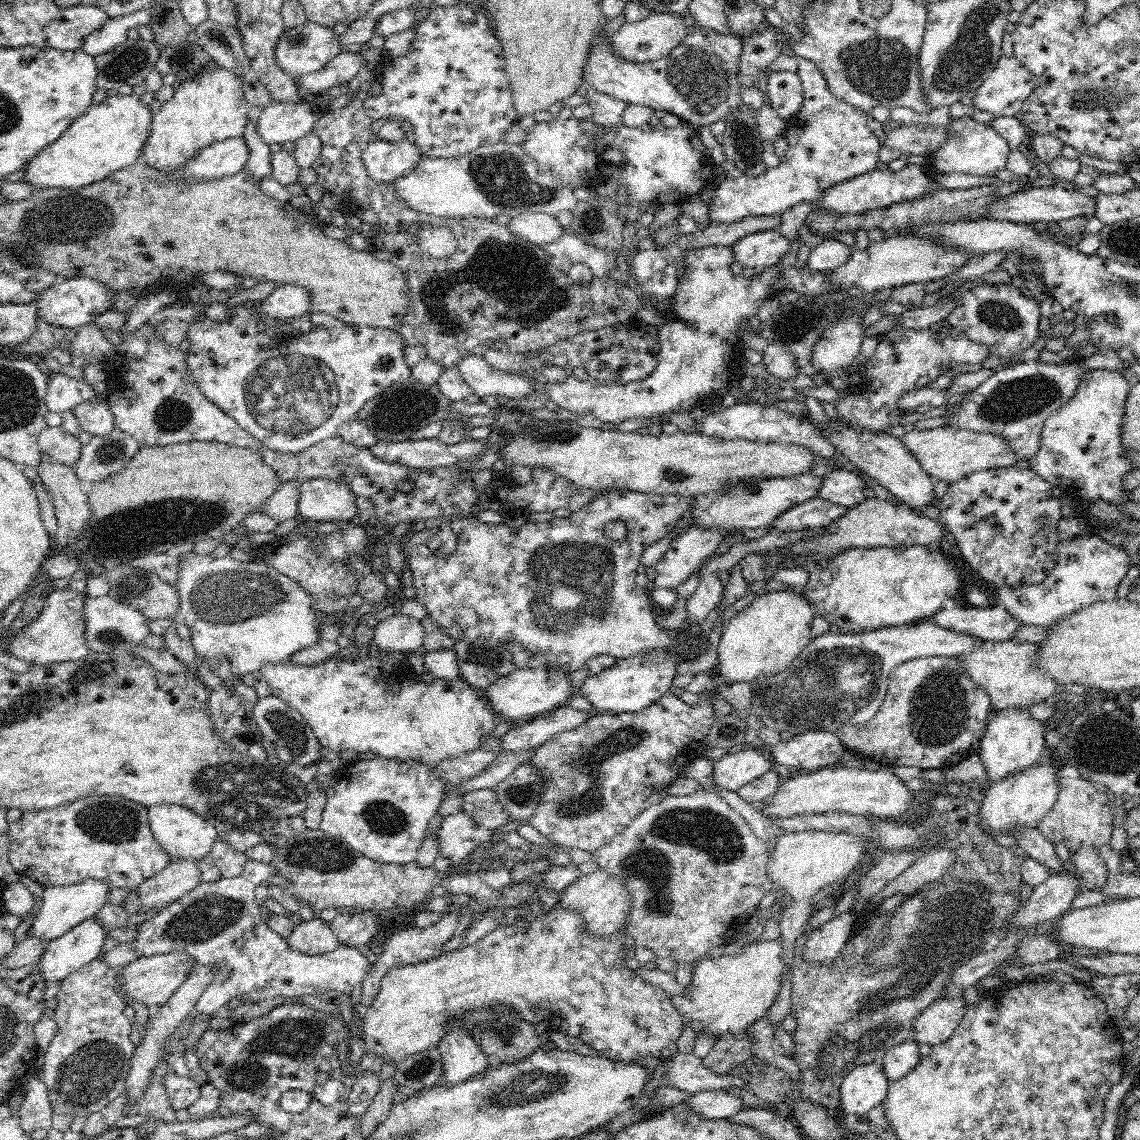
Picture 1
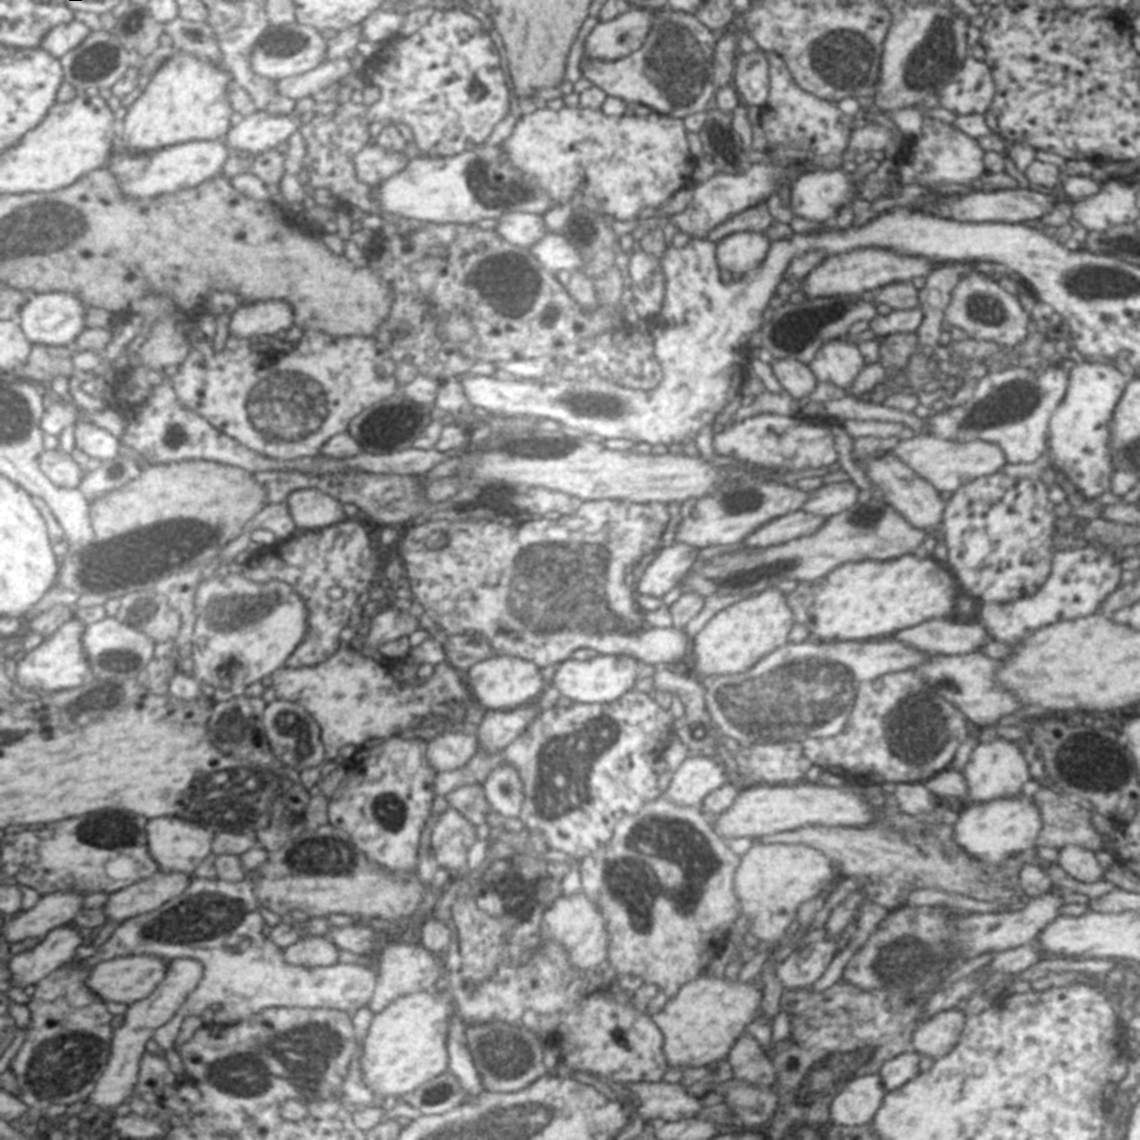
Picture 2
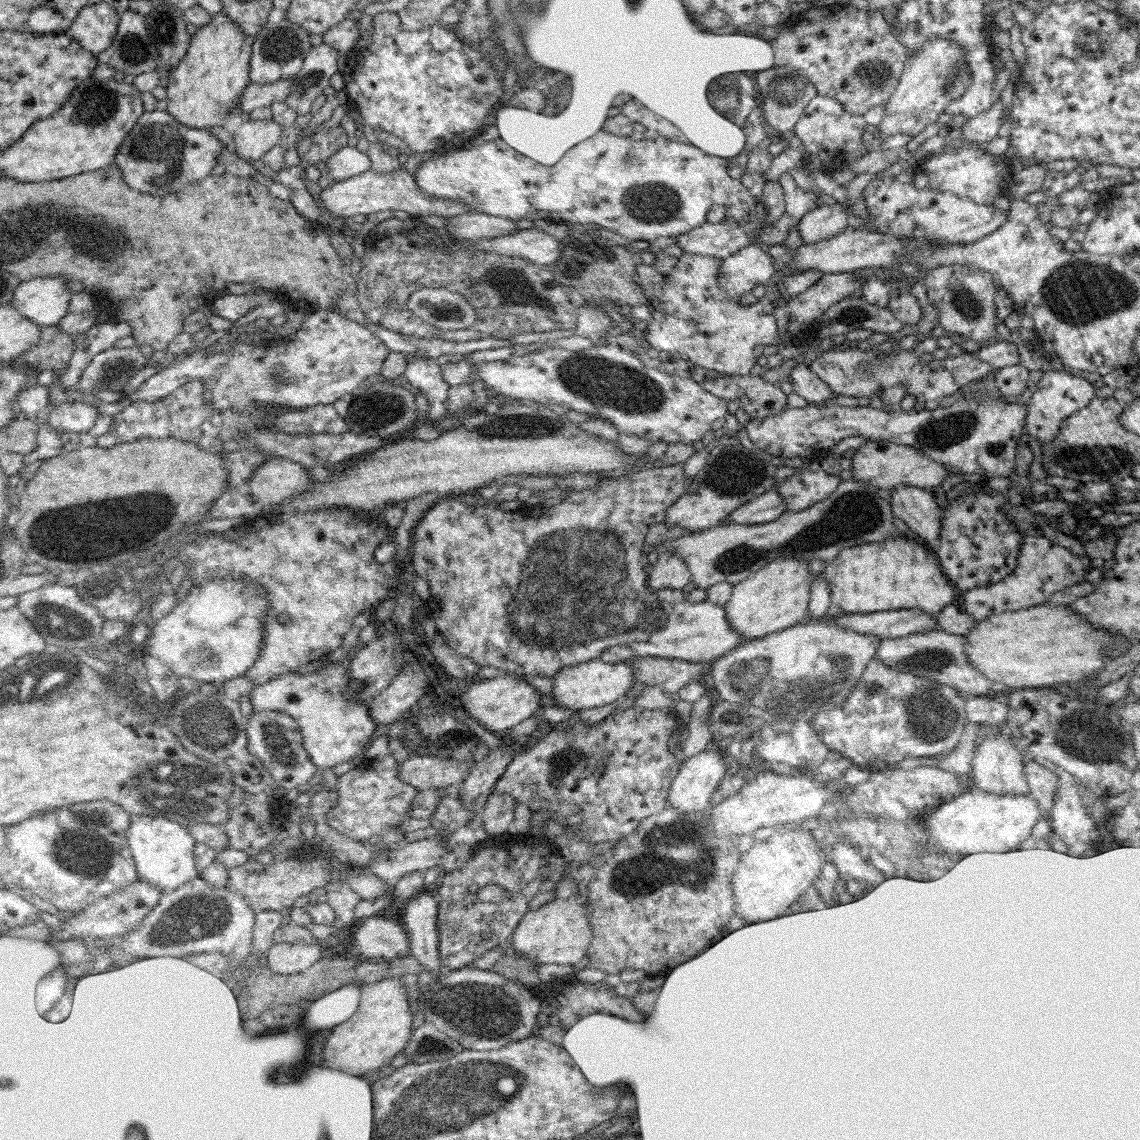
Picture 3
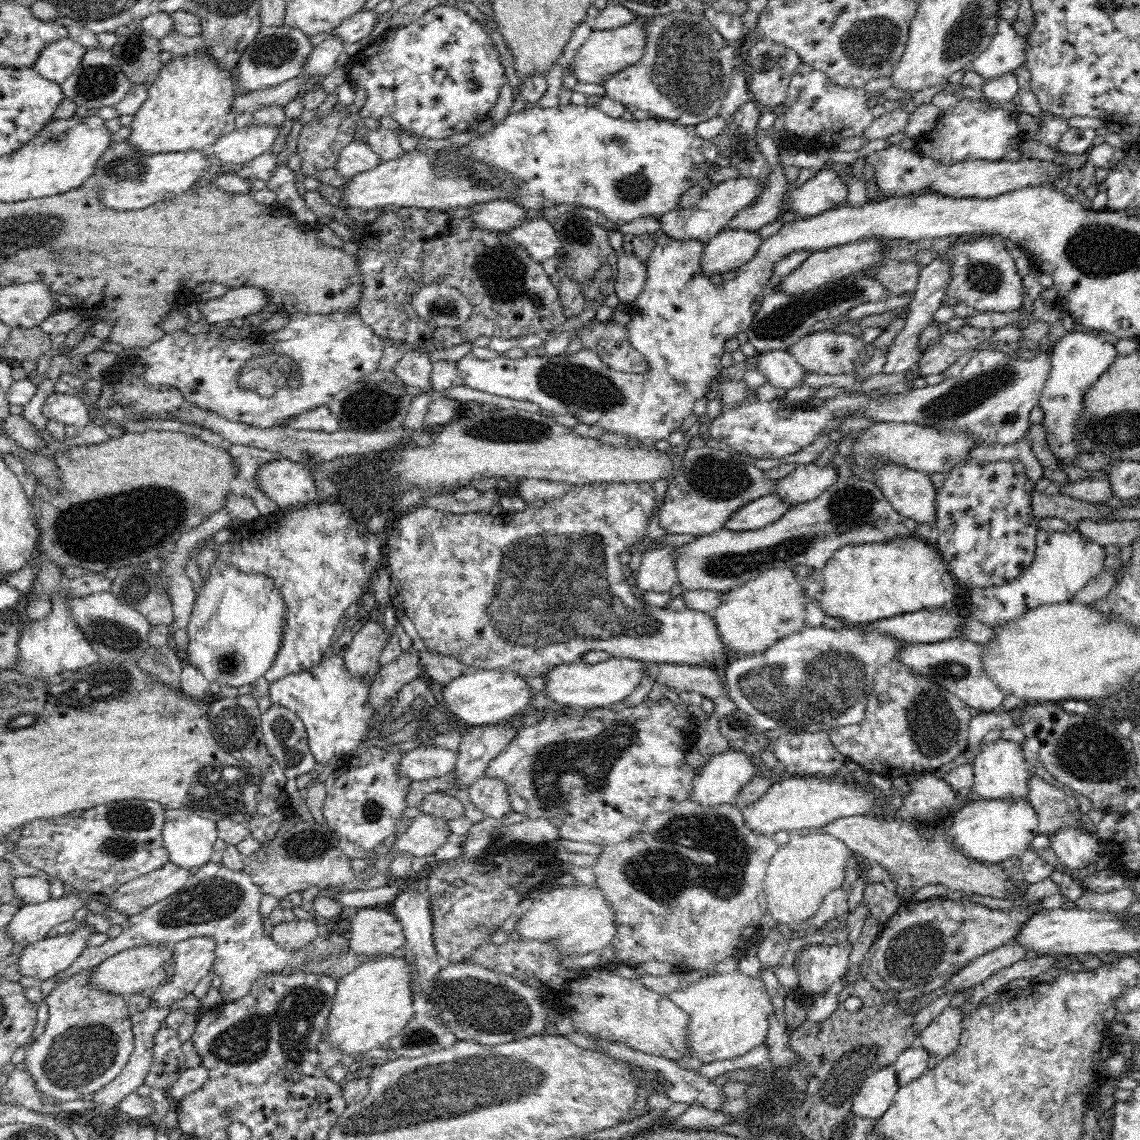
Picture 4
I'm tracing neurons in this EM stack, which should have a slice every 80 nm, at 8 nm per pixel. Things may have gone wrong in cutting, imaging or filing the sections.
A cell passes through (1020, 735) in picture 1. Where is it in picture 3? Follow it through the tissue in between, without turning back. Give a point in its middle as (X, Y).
(999, 767)

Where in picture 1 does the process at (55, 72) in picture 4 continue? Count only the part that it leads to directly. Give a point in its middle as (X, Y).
(114, 33)

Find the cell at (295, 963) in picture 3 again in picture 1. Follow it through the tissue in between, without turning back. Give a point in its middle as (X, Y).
(314, 937)

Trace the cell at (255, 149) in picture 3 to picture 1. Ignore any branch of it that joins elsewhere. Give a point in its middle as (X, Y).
(280, 123)

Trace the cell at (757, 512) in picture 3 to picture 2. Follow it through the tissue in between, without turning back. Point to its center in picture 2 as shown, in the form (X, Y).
(786, 529)

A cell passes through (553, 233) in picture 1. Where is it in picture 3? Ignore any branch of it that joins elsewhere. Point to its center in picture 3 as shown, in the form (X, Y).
(472, 227)

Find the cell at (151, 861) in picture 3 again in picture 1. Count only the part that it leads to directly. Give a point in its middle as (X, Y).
(184, 835)

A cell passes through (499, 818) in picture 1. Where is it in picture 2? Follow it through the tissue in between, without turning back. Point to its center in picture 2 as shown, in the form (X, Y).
(473, 803)

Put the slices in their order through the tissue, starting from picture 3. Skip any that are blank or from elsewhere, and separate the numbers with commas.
3, 4, 2, 1

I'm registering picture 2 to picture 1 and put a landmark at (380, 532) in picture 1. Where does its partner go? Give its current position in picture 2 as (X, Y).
(379, 533)

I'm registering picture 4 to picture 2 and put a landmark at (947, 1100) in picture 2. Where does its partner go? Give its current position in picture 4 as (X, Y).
(953, 1093)

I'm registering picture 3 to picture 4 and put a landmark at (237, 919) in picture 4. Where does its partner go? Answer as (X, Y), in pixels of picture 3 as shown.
(236, 937)

